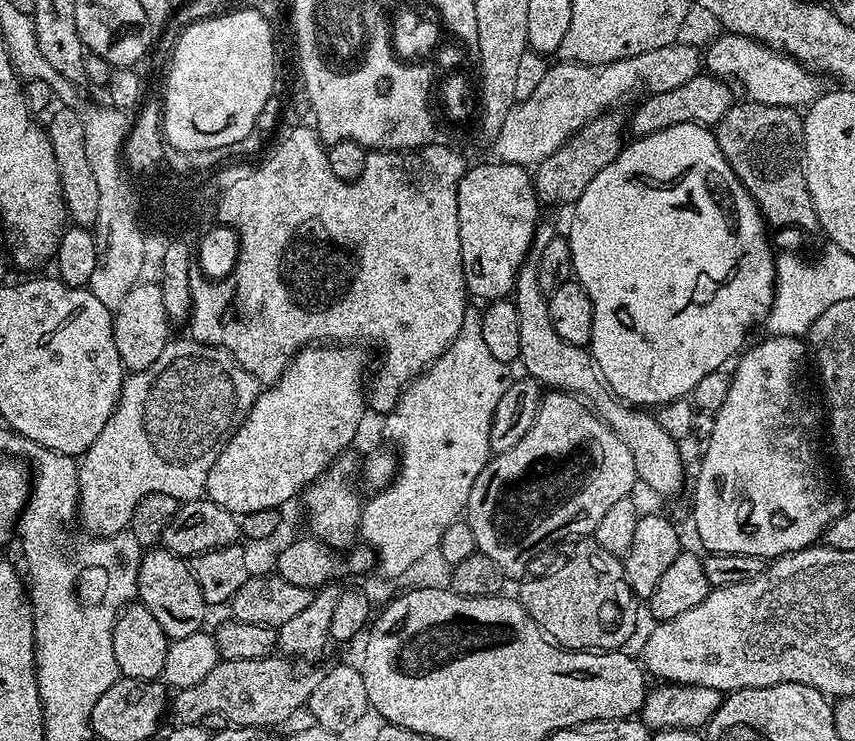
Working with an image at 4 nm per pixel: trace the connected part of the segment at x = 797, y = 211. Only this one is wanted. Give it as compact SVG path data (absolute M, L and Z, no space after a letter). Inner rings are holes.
M751 102L733 103L726 114L714 125L716 141L734 174L742 182L742 186L754 198L764 216L769 229L793 228L796 232L816 232L816 211L810 198L810 190L806 186L804 173L804 118L794 108L771 108L765 104Z

